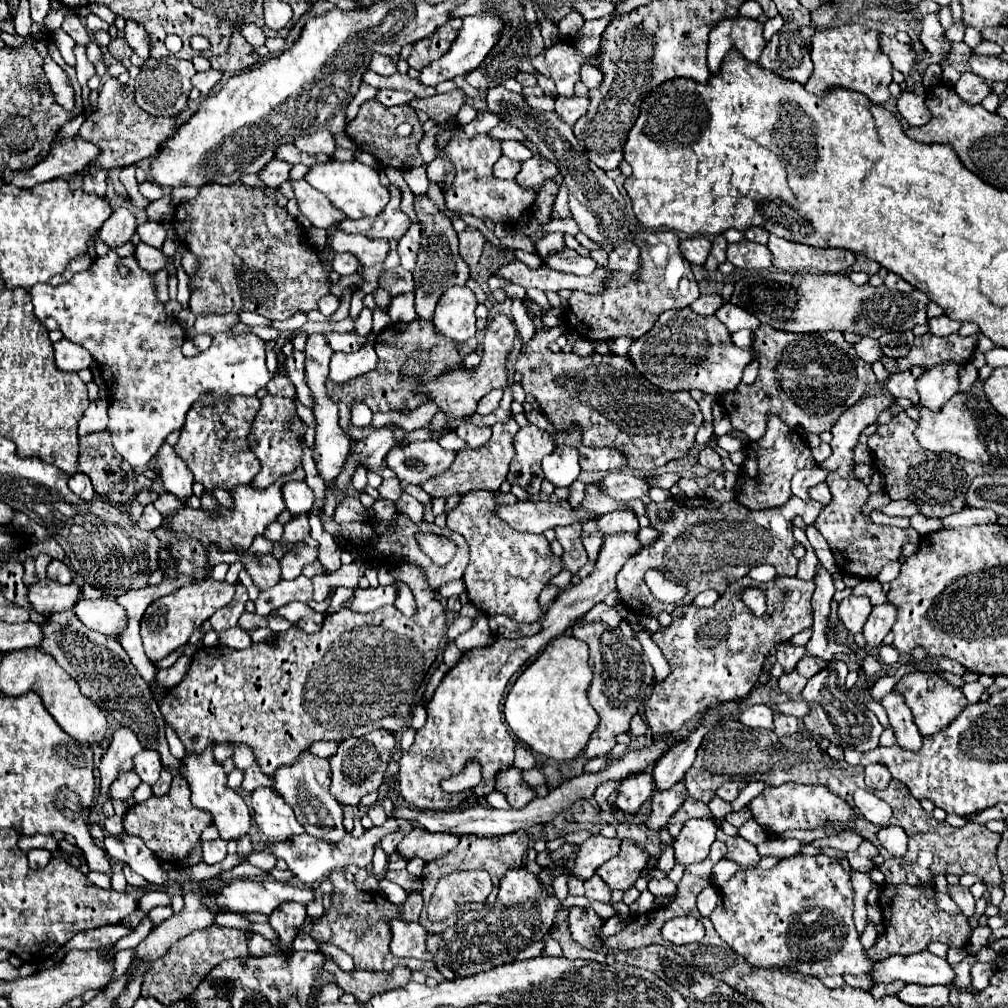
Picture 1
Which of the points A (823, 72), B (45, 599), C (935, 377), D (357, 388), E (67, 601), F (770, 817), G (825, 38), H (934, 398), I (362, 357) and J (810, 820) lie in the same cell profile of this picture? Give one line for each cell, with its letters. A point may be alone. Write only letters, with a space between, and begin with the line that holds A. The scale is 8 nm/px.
A G
B E
C H
D
F J
I

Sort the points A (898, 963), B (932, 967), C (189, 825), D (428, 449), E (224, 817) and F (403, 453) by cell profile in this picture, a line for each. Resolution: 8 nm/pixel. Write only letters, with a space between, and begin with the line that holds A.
A B
C
D F
E

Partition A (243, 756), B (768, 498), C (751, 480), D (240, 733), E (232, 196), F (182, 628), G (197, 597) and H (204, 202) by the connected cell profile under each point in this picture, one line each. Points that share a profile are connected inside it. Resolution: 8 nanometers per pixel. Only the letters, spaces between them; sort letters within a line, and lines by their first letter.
A
B C
D
E H
F G

